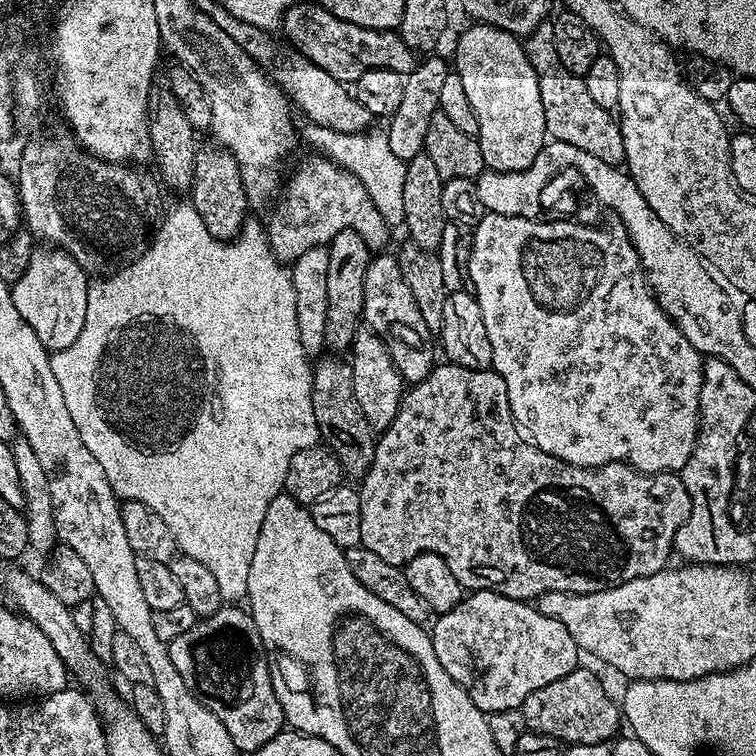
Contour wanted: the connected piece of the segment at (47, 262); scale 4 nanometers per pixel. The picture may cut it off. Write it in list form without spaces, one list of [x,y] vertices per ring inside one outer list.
[[[33,251],[26,274],[22,274],[11,289],[18,314],[26,318],[30,330],[38,334],[38,342],[42,342],[42,346],[53,354],[66,350],[82,332],[88,309],[90,277],[69,252],[44,251],[48,252]]]

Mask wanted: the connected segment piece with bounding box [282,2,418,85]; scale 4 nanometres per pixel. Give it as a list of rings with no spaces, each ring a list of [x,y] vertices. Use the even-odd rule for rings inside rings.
[[[319,2],[296,3],[286,10],[282,21],[282,32],[288,35],[287,43],[301,52],[310,62],[322,66],[326,74],[342,84],[351,85],[366,70],[394,70],[405,77],[416,69],[417,53],[412,51],[406,42],[402,42],[399,31],[370,30],[366,26],[354,26],[350,22],[340,20],[330,10],[326,10]]]

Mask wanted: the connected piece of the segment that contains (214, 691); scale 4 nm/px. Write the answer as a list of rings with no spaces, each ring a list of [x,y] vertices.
[[[221,606],[213,616],[197,619],[195,626],[186,630],[179,638],[168,645],[170,658],[178,669],[178,674],[190,686],[190,690],[203,702],[206,710],[211,710],[218,717],[218,722],[226,726],[230,738],[234,738],[234,746],[242,754],[254,754],[270,738],[285,731],[286,721],[282,702],[278,702],[278,694],[274,694],[274,682],[270,678],[268,657],[264,654],[262,638],[258,634],[258,626],[254,626],[251,611],[240,609],[240,606]]]

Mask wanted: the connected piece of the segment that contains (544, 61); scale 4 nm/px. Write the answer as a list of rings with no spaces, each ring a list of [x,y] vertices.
[[[545,22],[523,41],[526,58],[530,58],[530,66],[534,66],[538,74],[538,90],[542,94],[542,110],[546,110],[548,136],[558,142],[570,142],[570,146],[578,146],[578,150],[586,150],[607,164],[623,165],[624,143],[617,117],[592,101],[582,76],[576,76],[562,66],[562,58],[558,58],[558,50],[554,50],[553,34],[552,23]]]

